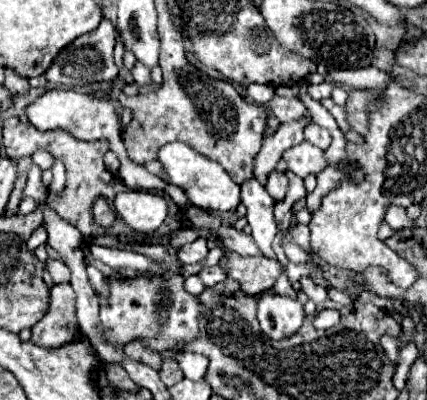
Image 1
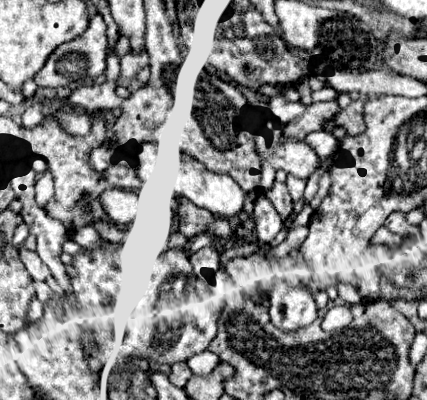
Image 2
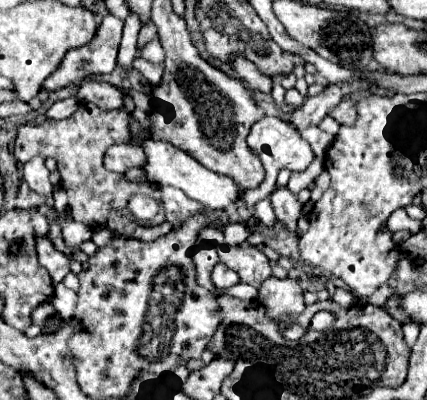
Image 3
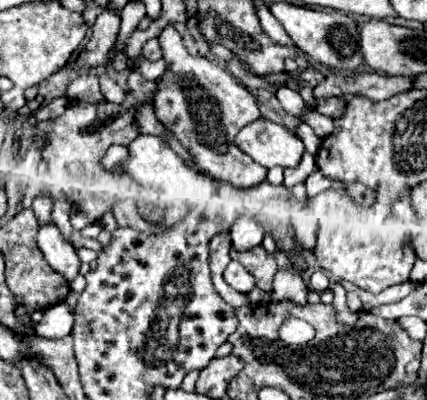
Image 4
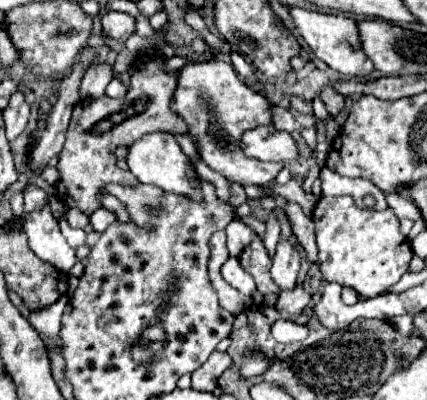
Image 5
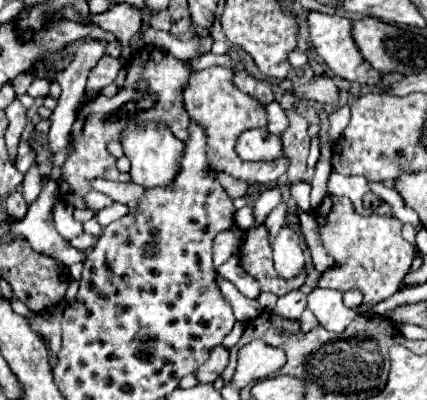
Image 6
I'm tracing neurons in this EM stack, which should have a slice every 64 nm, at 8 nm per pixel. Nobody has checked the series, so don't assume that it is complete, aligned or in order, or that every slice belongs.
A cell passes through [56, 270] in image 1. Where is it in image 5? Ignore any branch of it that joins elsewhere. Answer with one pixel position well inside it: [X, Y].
[45, 238]

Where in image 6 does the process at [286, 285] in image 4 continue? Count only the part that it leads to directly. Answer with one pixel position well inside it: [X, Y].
[288, 253]

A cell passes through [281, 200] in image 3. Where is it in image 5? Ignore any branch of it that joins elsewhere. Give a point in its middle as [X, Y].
[303, 227]

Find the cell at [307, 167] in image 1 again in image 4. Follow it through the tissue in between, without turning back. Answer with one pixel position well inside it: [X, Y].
[269, 144]

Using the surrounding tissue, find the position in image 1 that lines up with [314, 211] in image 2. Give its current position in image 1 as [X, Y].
[314, 207]

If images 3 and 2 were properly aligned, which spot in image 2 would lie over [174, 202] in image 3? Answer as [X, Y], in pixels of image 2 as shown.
[182, 208]

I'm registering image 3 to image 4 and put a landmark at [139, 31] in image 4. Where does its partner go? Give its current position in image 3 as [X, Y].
[146, 32]

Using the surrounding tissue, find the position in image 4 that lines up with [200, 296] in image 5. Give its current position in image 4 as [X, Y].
[207, 297]

